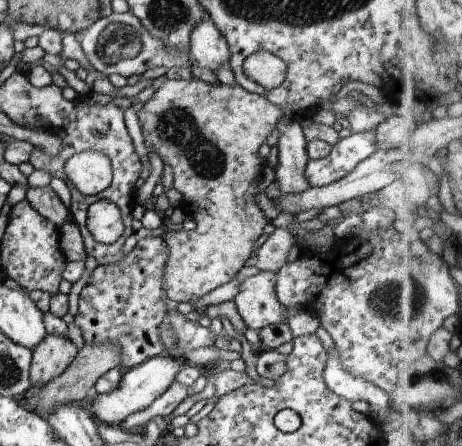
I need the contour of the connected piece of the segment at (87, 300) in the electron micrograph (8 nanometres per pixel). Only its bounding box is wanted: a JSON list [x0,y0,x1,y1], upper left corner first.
[74,236,170,371]

